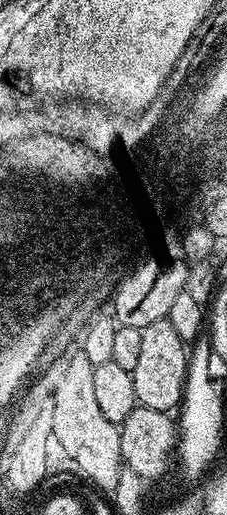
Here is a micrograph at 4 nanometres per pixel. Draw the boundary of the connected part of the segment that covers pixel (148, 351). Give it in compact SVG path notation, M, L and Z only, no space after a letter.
M167 319L148 323L140 335L140 355L136 358L136 367L132 373L134 399L139 406L155 411L170 413L182 403L182 392L186 386L186 363L188 345L176 335L172 323Z

